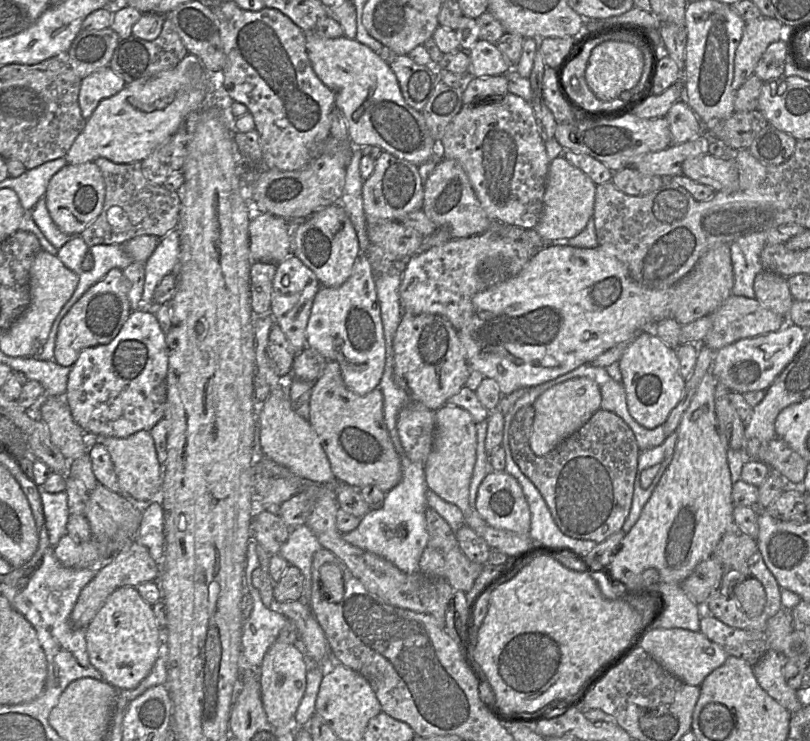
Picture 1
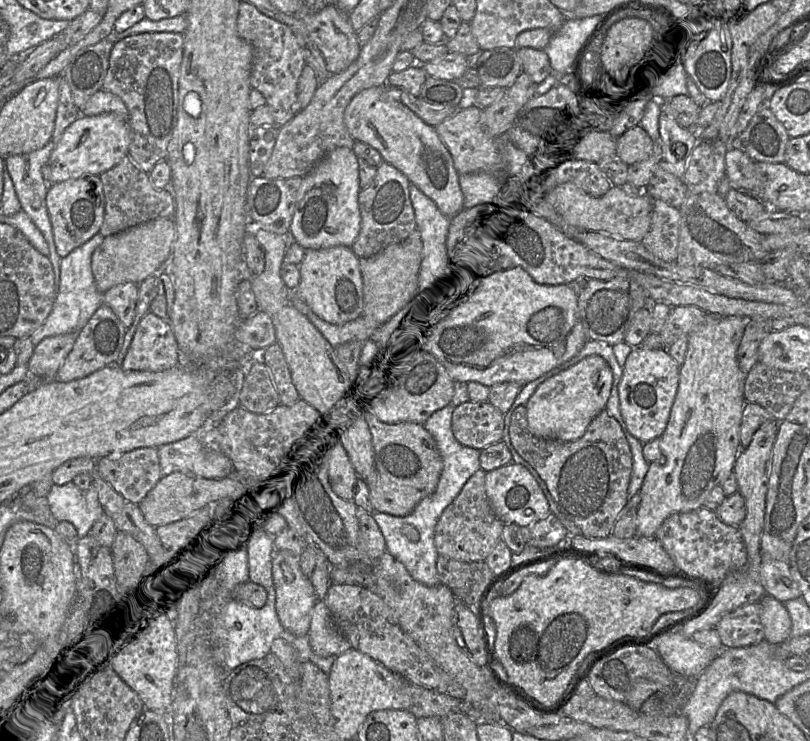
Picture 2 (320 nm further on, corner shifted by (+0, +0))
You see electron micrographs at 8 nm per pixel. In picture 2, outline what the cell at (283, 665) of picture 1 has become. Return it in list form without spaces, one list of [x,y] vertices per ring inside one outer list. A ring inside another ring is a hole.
[[[286,550],[277,551],[272,565],[276,591],[276,612],[281,625],[296,636],[307,635],[313,607],[318,601],[314,586],[301,570],[300,557]]]

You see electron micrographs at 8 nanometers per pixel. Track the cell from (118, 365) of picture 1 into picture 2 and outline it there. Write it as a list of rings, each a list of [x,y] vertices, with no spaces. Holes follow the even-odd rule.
[[[148,311],[141,319],[120,367],[161,372],[178,366],[180,352],[169,322]]]

